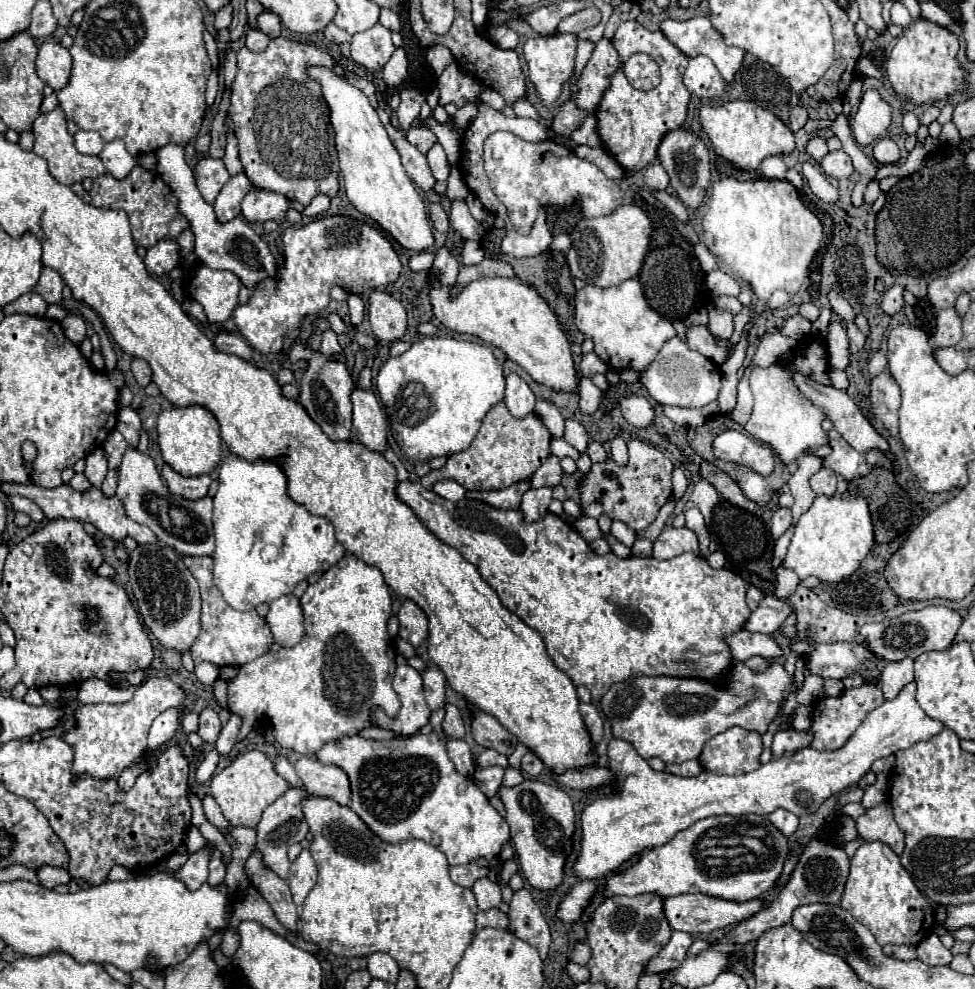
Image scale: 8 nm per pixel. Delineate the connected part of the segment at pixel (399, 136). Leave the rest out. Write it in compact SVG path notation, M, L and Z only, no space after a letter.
M378 108L378 116L380 116L382 124L386 126L386 132L388 132L388 136L390 136L390 140L392 140L394 148L398 150L398 154L400 154L400 158L402 158L402 164L404 164L404 168L406 168L406 172L408 172L408 176L410 176L424 192L432 192L434 178L432 178L430 166L428 166L428 162L426 162L426 156L406 140L404 132L402 132L398 126L392 124L392 118L390 118L388 112L384 112L384 110Z

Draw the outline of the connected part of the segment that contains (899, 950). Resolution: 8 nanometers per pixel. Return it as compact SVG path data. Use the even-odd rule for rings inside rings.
M888 944L884 946L884 954L892 956L892 958L898 958L898 960L914 960L916 958L916 950L912 946L894 946L894 944Z

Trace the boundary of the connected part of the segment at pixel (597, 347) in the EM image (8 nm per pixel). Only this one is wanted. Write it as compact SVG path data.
M628 278L612 288L584 286L576 292L574 316L578 330L594 340L594 352L614 370L626 366L638 372L646 370L662 344L676 336L670 320L648 306L638 278Z

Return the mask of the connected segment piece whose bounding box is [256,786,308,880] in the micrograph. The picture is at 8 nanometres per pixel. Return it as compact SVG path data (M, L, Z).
M304 786L290 788L284 796L280 796L274 804L270 804L264 810L262 820L256 826L256 832L258 832L256 848L262 854L264 864L284 880L288 878L288 868L290 868L290 862L288 862L288 856L286 856L288 846L294 844L294 842L302 842L308 834L308 824L306 824L306 818L302 814L302 800L306 800L306 798L308 798L308 792L306 792Z

